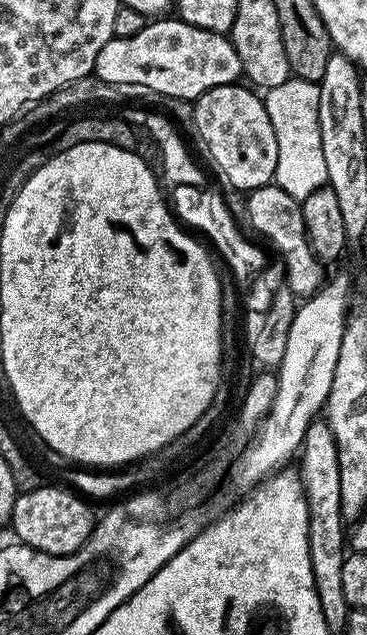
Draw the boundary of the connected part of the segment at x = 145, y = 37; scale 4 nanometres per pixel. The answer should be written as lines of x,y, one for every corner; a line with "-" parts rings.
161,17
156,21
146,22
144,29
135,33
135,37
114,38
99,49
99,57
95,57
93,75
96,78
115,85
135,85
138,89
145,87
157,95
165,95
166,100
187,99
195,101
203,93
213,87
237,83
242,78
239,53
235,53
232,42
225,35
216,35
213,31
199,29
195,25
187,25
179,17

